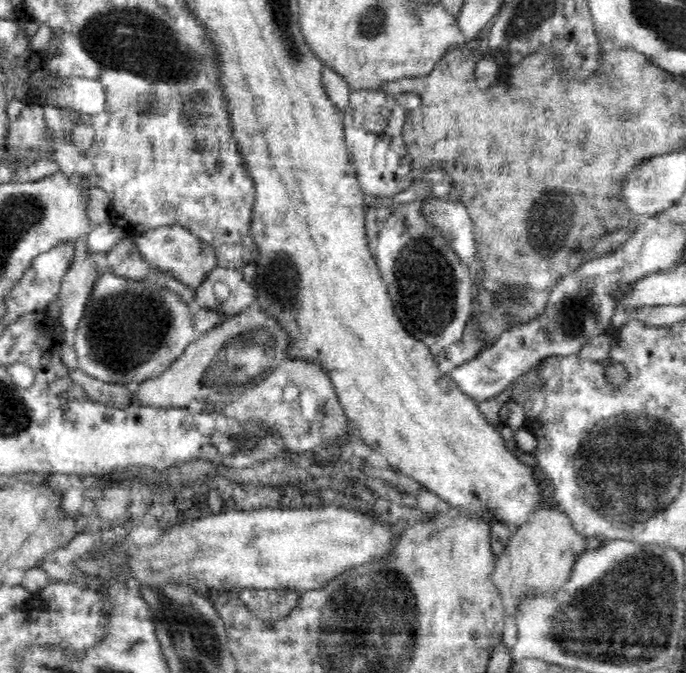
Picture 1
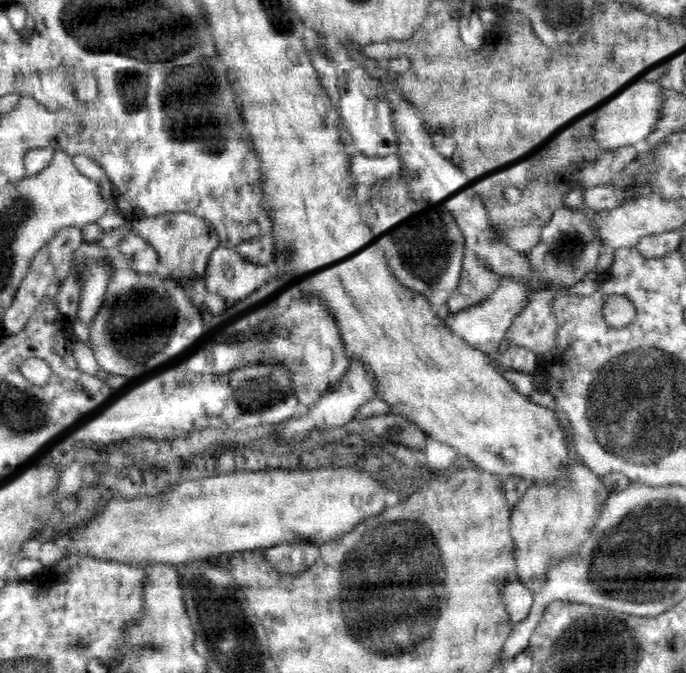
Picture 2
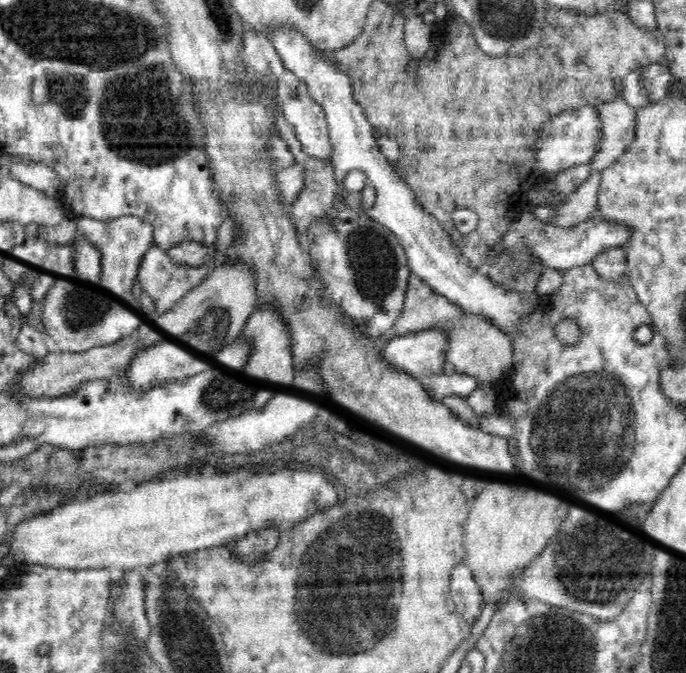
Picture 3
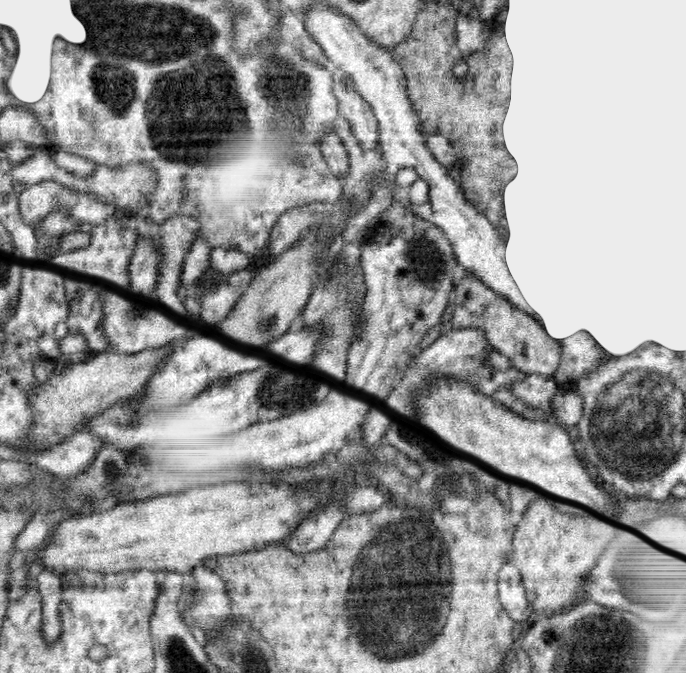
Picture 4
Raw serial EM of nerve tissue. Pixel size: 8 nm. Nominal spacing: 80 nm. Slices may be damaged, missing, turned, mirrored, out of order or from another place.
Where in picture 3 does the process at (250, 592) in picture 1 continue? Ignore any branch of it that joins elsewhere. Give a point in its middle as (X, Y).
(254, 547)

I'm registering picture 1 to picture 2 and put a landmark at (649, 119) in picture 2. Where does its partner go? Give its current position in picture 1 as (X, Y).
(662, 193)

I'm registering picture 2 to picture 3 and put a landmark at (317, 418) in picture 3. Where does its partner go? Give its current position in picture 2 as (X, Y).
(355, 430)

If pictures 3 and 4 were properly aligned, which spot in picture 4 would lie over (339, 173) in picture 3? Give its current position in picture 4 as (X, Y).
(391, 167)

